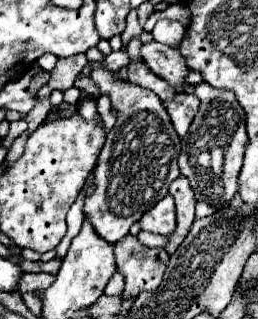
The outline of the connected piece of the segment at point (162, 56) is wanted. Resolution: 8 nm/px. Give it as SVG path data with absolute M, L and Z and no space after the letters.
M152 40L152 42L148 42L148 44L142 44L140 54L142 54L144 62L146 62L160 78L164 78L170 86L176 88L176 86L186 84L188 68L184 66L184 58L182 58L182 54L178 52L178 48L170 48L170 46L164 46L164 44Z

